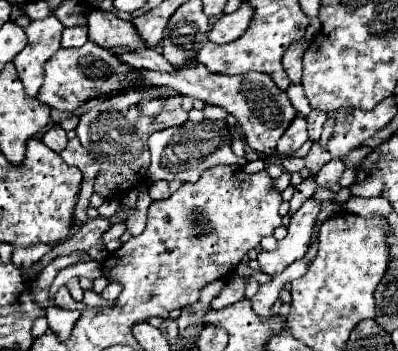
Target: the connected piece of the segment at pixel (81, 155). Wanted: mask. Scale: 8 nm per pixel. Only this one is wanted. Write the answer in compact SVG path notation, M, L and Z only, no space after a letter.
M71 139L67 143L67 147L59 153L61 159L67 163L67 165L73 165L77 167L81 173L83 173L83 183L81 183L81 193L79 193L79 201L75 205L75 213L73 217L79 219L81 223L87 223L89 217L87 217L87 207L89 207L89 199L93 195L93 183L95 183L95 177L99 173L99 163L93 161L93 157L83 149L83 145L79 143L79 139Z

